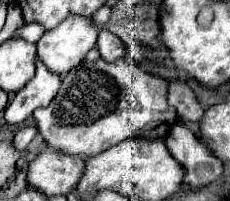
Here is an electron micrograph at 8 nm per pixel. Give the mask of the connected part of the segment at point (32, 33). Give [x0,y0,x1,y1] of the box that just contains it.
[16,23,44,43]

